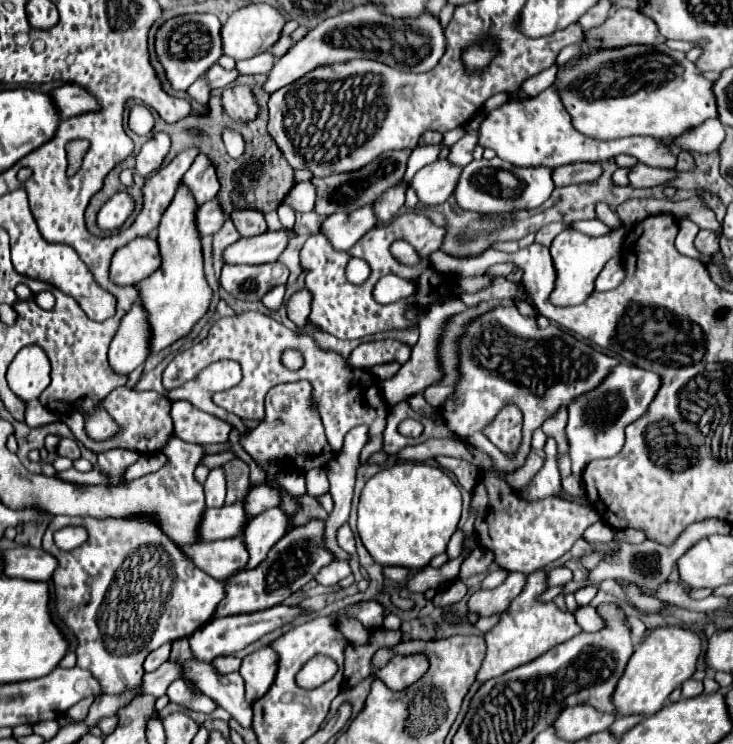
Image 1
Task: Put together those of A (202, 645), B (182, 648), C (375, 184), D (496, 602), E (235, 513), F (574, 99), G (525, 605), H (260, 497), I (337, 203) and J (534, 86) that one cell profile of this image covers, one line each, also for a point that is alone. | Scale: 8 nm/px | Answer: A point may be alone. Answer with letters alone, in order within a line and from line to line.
A
B
C I
D
E
F
G
H
J

